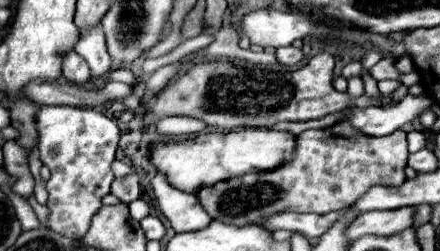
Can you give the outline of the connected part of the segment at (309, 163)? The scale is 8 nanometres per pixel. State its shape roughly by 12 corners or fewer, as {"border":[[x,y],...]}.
{"border":[[348,122],[296,136],[290,162],[196,192],[212,220],[328,214],[402,186],[406,132]]}

